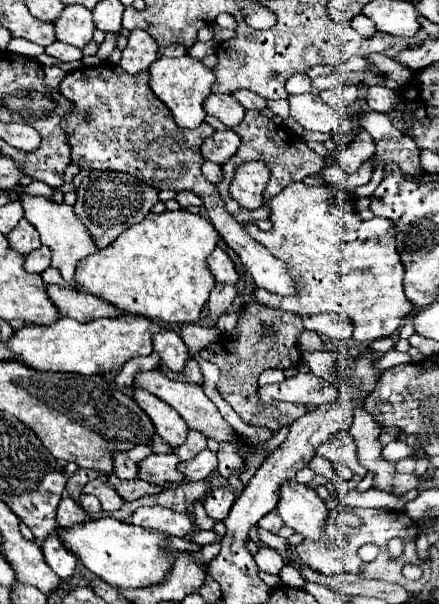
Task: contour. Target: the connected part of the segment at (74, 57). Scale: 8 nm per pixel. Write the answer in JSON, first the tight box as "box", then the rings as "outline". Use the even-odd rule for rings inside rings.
{"box":[45,43,83,61],"outline":[[[51,43],[49,47],[45,47],[45,53],[51,55],[51,57],[57,57],[59,61],[79,61],[83,59],[83,51],[77,49],[77,47],[71,47],[67,43]]]}

